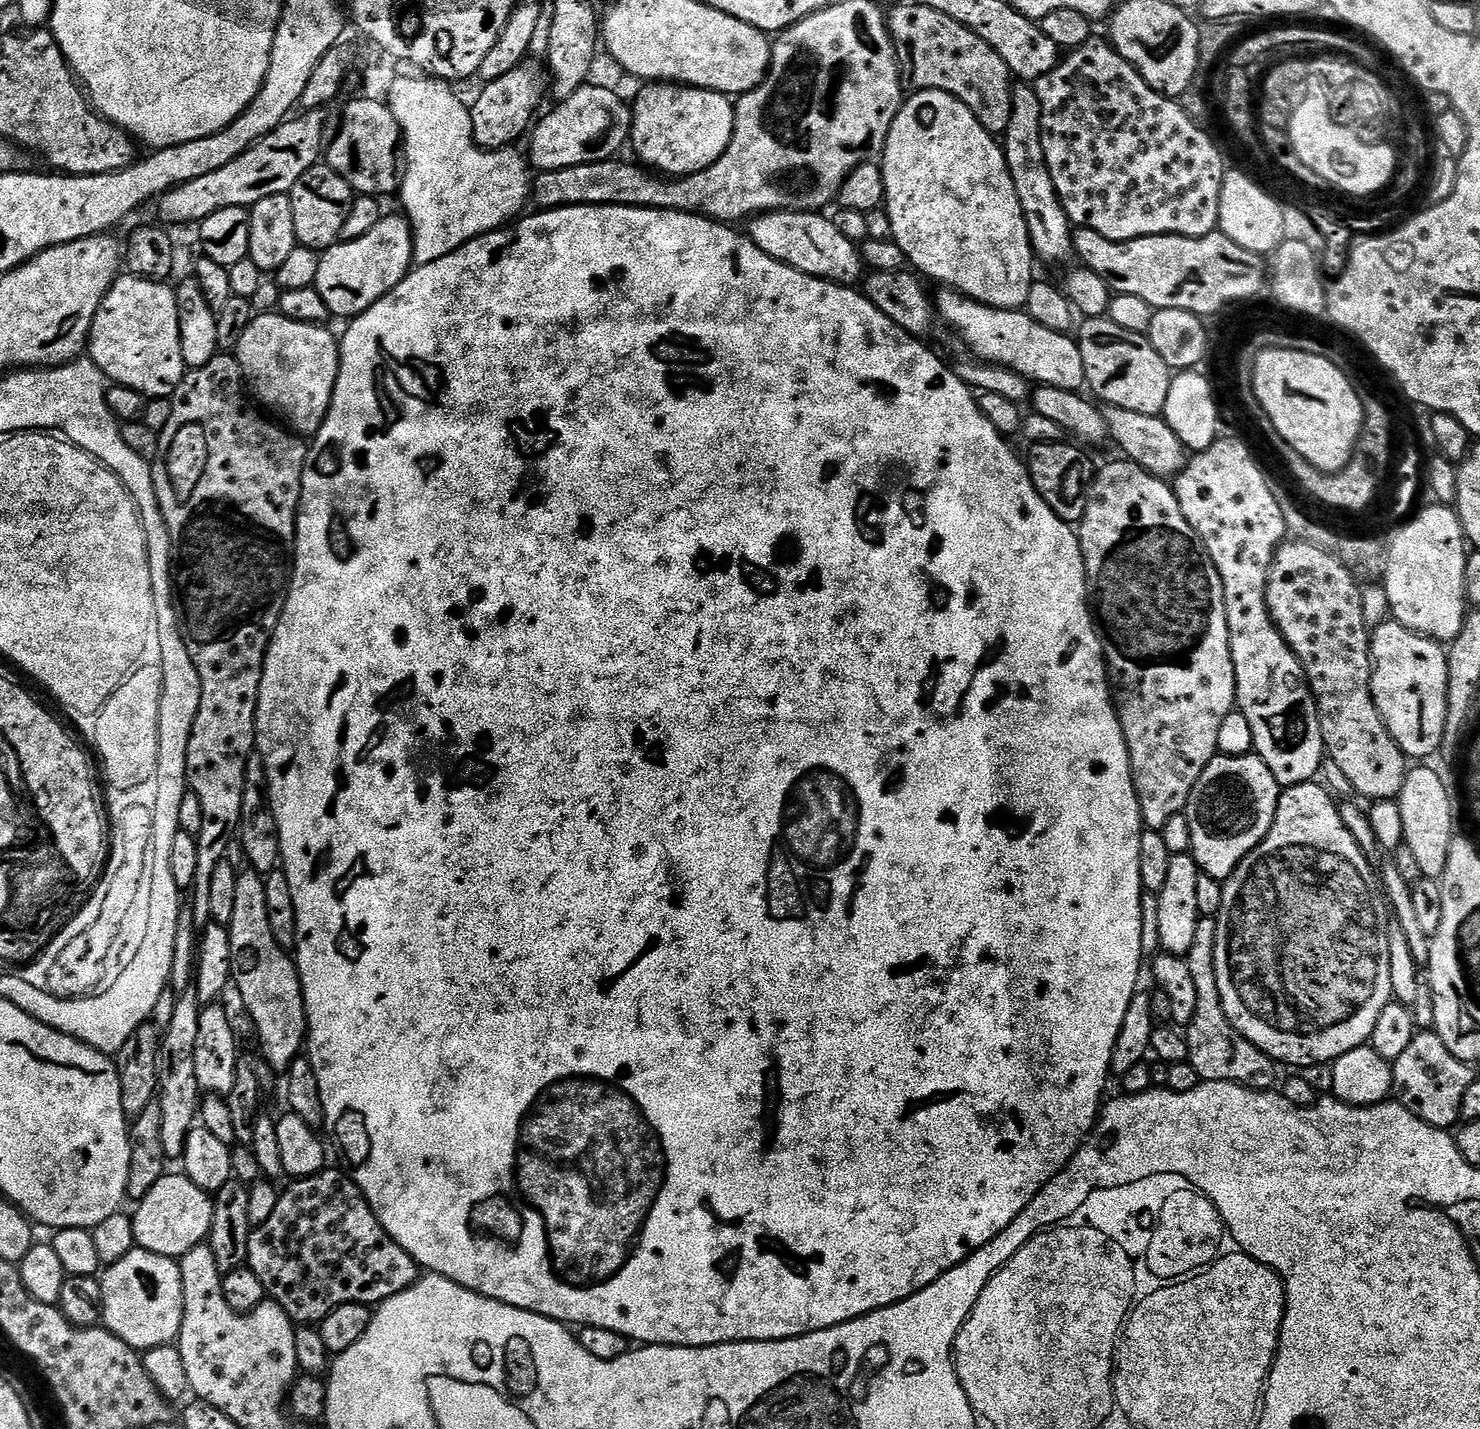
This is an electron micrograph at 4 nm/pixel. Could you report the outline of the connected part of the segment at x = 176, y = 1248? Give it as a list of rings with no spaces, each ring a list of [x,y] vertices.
[[[166,1174],[154,1182],[150,1194],[143,1196],[135,1208],[136,1212],[131,1213],[134,1238],[147,1252],[179,1258],[208,1239],[212,1225],[212,1196],[194,1186],[186,1175]]]

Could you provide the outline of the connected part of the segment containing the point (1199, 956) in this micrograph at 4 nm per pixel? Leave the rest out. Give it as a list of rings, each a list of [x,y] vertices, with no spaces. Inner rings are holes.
[[[1201,916],[1198,928],[1194,930],[1194,942],[1187,954],[1190,974],[1194,977],[1198,1007],[1194,1018],[1186,1026],[1188,1037],[1188,1063],[1198,1070],[1201,1081],[1217,1080],[1234,1082],[1244,1088],[1268,1090],[1276,1080],[1277,1061],[1269,1058],[1258,1046],[1251,1044],[1244,1035],[1226,1018],[1222,998],[1218,994],[1218,978],[1214,970],[1214,942],[1216,941],[1215,916]]]

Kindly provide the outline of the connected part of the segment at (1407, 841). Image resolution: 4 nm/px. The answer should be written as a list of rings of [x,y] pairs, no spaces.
[[[1409,767],[1398,803],[1404,831],[1403,845],[1410,847],[1414,853],[1423,879],[1439,880],[1446,870],[1446,858],[1450,858],[1450,846],[1454,839],[1452,827],[1456,824],[1456,816],[1452,813],[1452,796],[1443,778],[1432,768]]]

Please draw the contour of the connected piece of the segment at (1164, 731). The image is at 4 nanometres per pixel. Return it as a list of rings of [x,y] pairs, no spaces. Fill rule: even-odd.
[[[1127,458],[1119,459],[1093,475],[1084,517],[1078,525],[1078,535],[1086,566],[1088,599],[1100,633],[1100,645],[1104,648],[1116,716],[1120,719],[1122,734],[1128,743],[1132,777],[1140,803],[1140,818],[1145,829],[1159,830],[1166,826],[1166,822],[1170,822],[1170,818],[1183,813],[1198,778],[1202,778],[1202,770],[1218,755],[1218,729],[1221,728],[1222,722],[1226,722],[1226,714],[1230,714],[1236,708],[1236,675],[1230,654],[1222,578],[1203,542],[1198,538],[1194,526],[1186,522],[1186,514],[1182,514],[1182,506],[1178,506],[1173,485],[1167,479],[1150,475]]]

